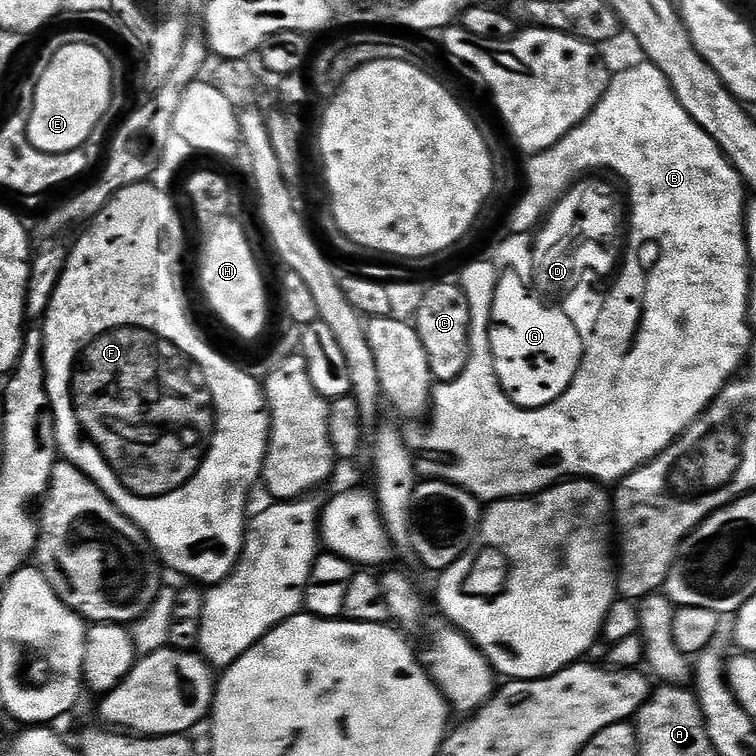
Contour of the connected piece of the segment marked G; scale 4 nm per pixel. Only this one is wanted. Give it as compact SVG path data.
M499 277L496 328L488 335L488 345L496 348L496 368L500 368L496 377L504 393L520 408L541 408L568 385L568 376L576 368L576 356L580 356L580 340L576 340L572 324L560 312L540 308L528 296L528 287L524 282L510 285L508 277Z

